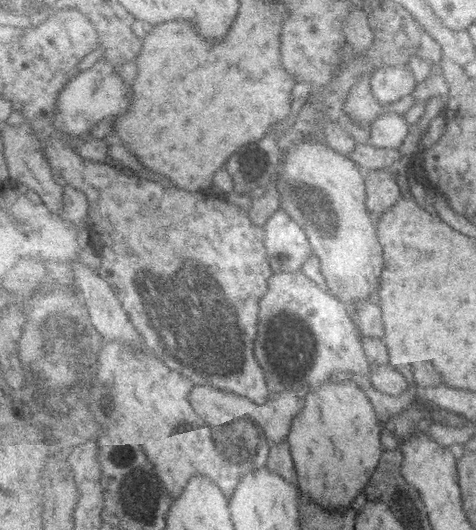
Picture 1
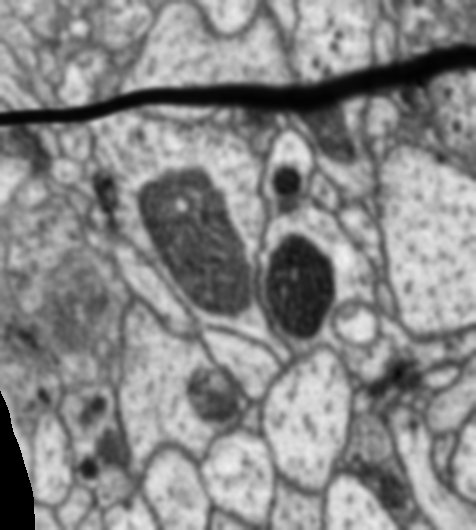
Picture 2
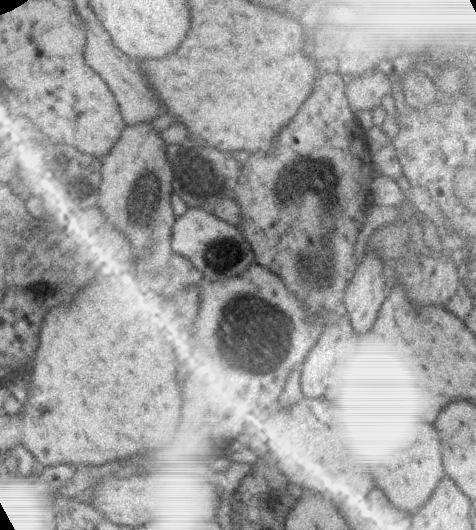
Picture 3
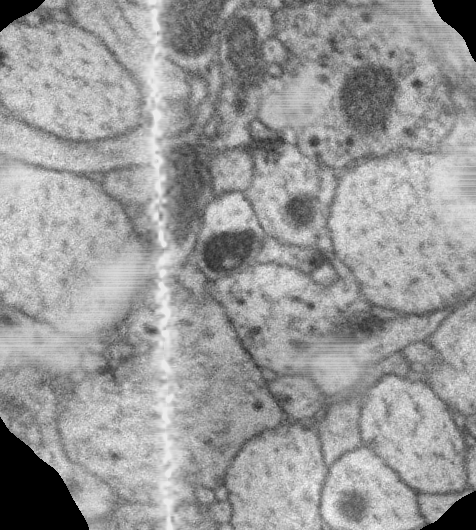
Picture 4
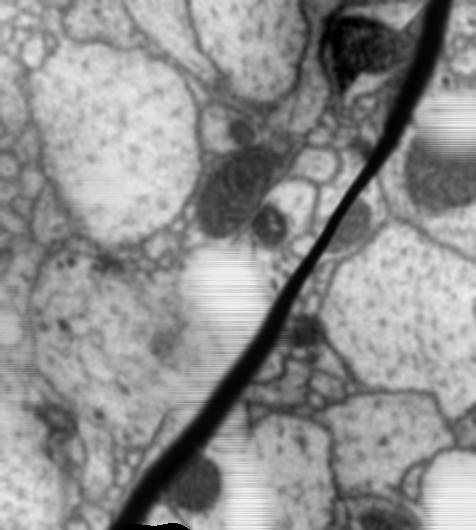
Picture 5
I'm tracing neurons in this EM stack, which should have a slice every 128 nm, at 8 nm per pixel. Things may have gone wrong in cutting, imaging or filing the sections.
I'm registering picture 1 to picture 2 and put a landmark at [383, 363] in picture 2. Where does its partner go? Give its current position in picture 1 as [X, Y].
[413, 417]

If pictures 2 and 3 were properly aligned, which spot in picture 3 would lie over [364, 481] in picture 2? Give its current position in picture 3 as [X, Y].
[285, 506]

